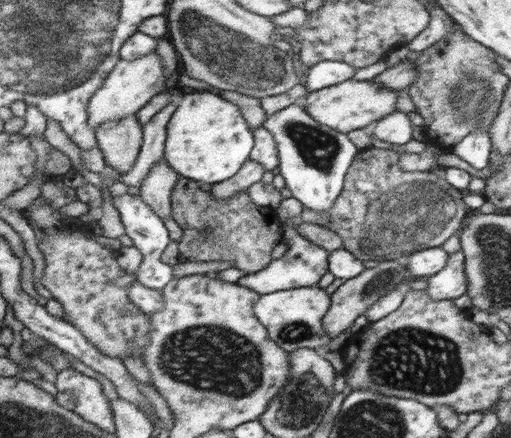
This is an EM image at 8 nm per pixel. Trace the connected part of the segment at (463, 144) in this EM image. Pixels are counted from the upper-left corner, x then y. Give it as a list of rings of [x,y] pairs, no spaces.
[[[479,125],[469,136],[463,137],[452,149],[452,153],[463,159],[473,169],[483,169],[488,165],[489,152],[491,151],[489,126]]]

